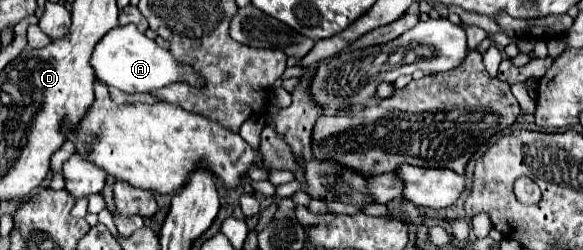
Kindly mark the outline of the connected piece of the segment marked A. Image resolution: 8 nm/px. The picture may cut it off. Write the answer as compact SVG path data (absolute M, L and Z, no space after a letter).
M128 24L124 28L118 26L112 32L108 32L94 46L90 66L94 68L94 76L100 82L114 86L122 92L152 92L176 82L184 82L194 88L204 88L202 76L198 76L190 66L174 60L170 50L164 50L154 40L146 38L134 28L134 24Z

